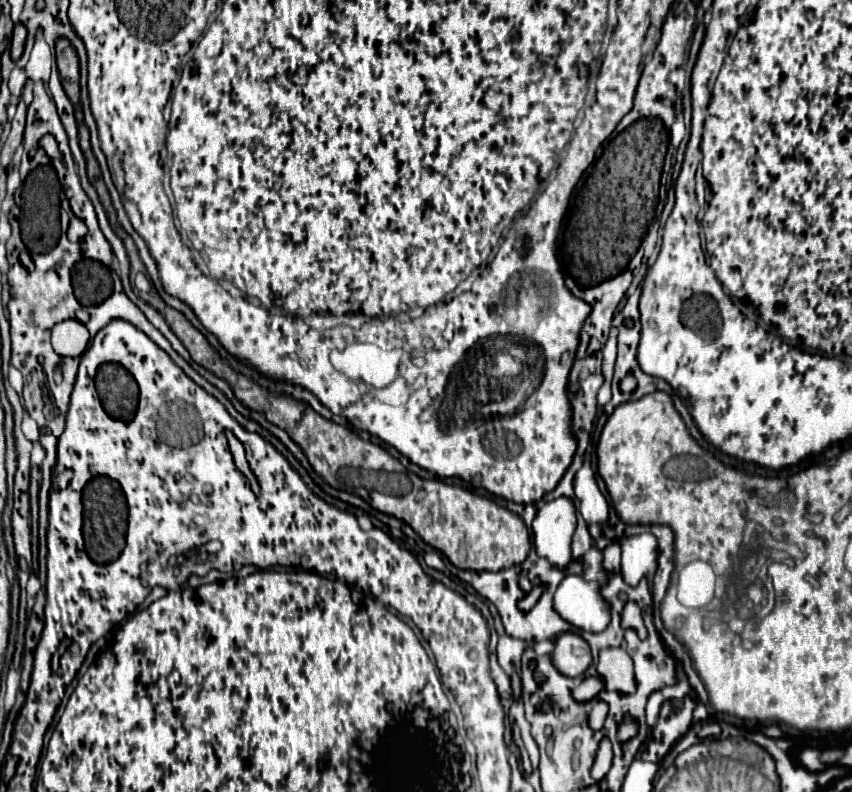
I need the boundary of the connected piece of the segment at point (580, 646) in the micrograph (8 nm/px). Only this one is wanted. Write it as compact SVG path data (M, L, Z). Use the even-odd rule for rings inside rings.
M563 632L555 638L555 650L551 654L551 660L553 666L565 676L579 676L593 662L589 644L575 632Z

